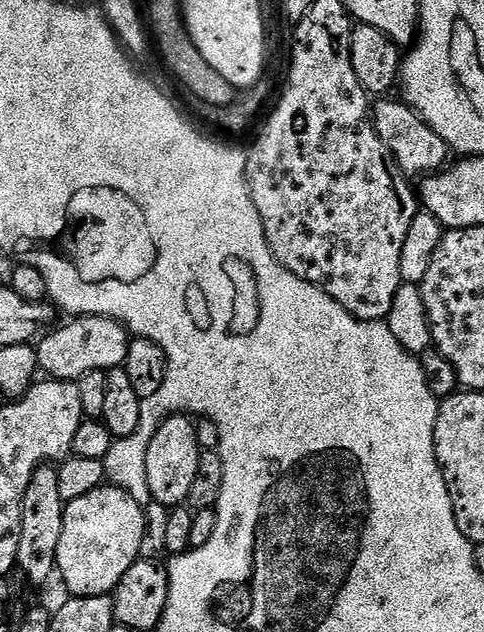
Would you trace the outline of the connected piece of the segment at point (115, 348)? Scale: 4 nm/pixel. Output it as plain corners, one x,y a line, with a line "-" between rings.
94,316
72,317
52,334
46,334
38,339
39,346
36,345
34,351
38,369
42,373
44,370
47,373
44,375
51,380
79,380
85,374
122,367
129,341
129,335
122,326

